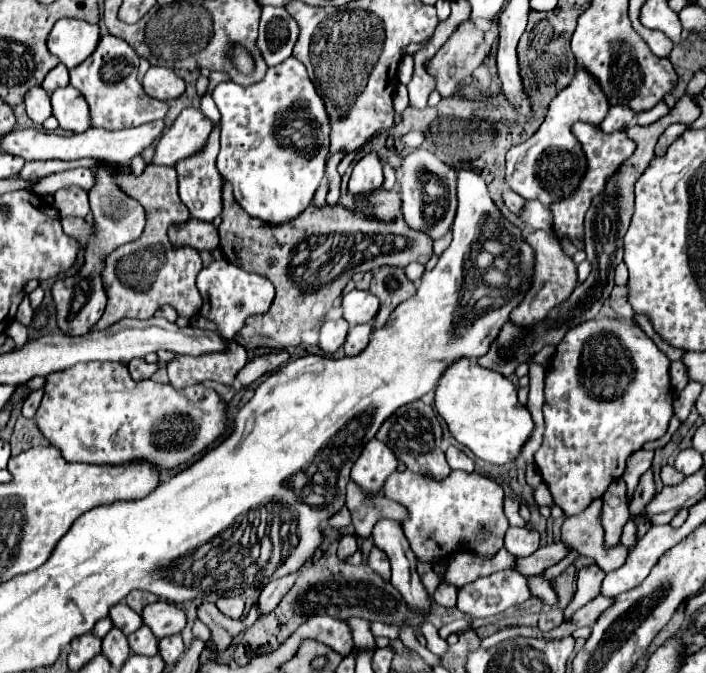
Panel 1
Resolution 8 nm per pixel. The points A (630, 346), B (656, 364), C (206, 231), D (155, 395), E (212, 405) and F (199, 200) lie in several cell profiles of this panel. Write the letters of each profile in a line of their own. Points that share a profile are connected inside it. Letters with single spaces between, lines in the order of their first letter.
A B
C
D E
F

